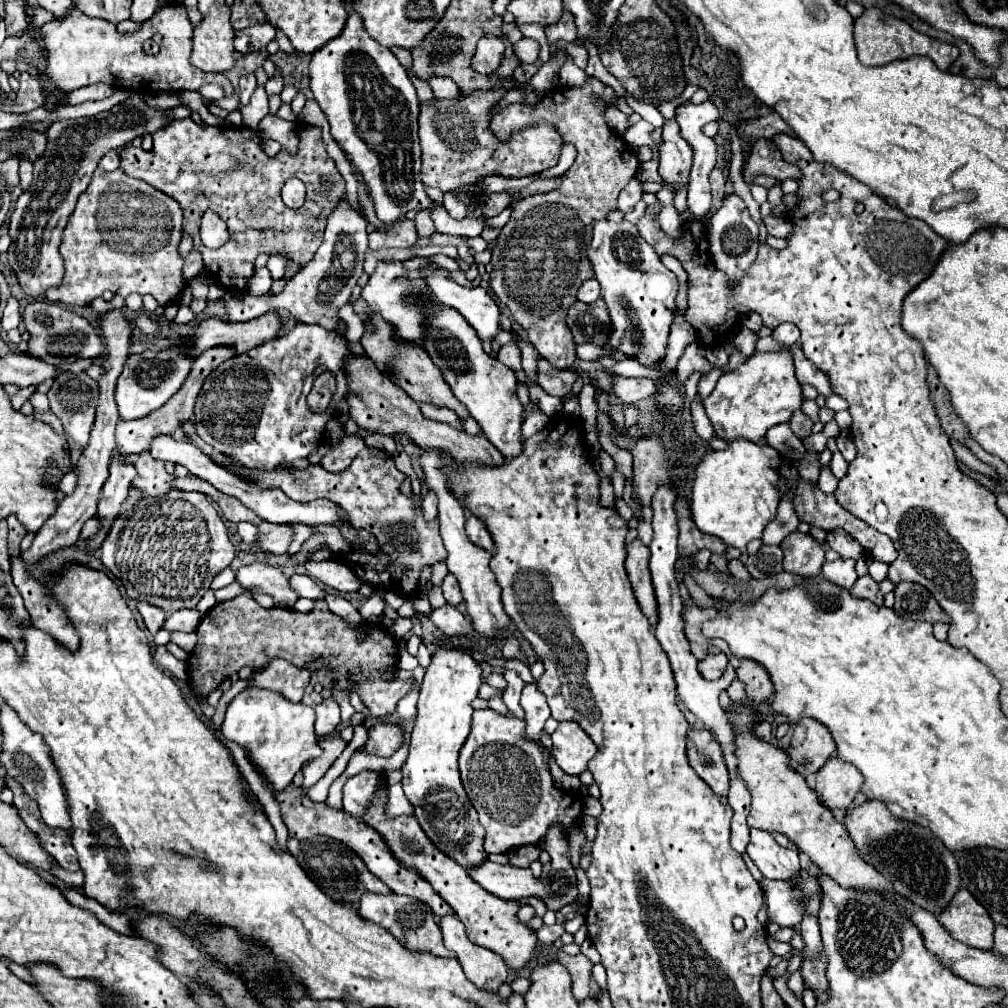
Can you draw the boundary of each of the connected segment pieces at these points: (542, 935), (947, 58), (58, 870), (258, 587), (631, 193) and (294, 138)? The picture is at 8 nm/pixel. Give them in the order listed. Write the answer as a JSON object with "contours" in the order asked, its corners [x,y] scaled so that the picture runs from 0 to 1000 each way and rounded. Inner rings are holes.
{"contours":[[[[540,917],[540,919],[532,925],[534,935],[538,935],[538,937],[548,937],[548,935],[554,933],[558,927],[560,927],[560,919],[556,919],[556,917],[550,917],[550,919],[542,919],[542,917]]],[[[871,8],[857,10],[857,14],[847,22],[847,38],[851,58],[859,65],[877,65],[881,62],[887,62],[889,58],[897,60],[903,56],[921,56],[933,69],[940,69],[940,65],[950,58],[950,46],[935,42],[931,38],[923,38],[921,34],[907,30],[899,20],[881,16]]],[[[54,851],[50,853],[50,857],[52,857],[50,865],[52,865],[58,873],[62,873],[65,879],[71,879],[71,881],[79,881],[79,879],[81,879],[81,873],[83,873],[83,867],[81,867],[81,865],[65,865],[65,863],[62,863],[62,859],[56,857]]],[[[252,558],[246,562],[240,562],[234,567],[234,575],[246,585],[246,587],[258,587],[266,589],[272,595],[272,601],[292,601],[296,595],[294,585],[288,581],[286,573],[276,562],[262,560],[262,558]]],[[[629,177],[623,181],[623,185],[615,190],[615,196],[613,196],[613,208],[617,211],[627,210],[630,207],[633,198],[637,196],[637,188],[635,188],[635,179]]],[[[264,113],[256,123],[258,135],[262,139],[274,139],[278,141],[286,151],[294,151],[296,145],[296,131],[290,121],[284,121],[272,113]]]]}

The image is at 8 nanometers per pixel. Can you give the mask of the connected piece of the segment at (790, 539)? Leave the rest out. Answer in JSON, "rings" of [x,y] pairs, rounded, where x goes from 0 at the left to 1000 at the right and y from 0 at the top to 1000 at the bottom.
{"rings":[[[796,528],[782,530],[774,544],[778,548],[778,565],[792,571],[812,571],[817,560],[817,542]]]}

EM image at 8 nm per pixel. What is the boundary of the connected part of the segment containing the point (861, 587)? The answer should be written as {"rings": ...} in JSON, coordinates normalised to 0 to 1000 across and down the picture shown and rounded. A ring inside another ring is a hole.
{"rings":[[[863,569],[853,571],[853,573],[849,575],[849,579],[845,581],[843,587],[845,587],[849,593],[861,593],[861,595],[865,595],[869,601],[875,601],[875,597],[877,597],[877,589],[873,587],[871,579],[865,575]]]}

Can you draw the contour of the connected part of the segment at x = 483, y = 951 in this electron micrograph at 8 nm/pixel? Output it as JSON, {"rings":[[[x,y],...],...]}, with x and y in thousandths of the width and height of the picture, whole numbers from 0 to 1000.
{"rings":[[[440,909],[437,913],[437,925],[440,929],[440,937],[452,946],[462,970],[476,982],[494,984],[496,976],[500,976],[504,968],[500,952],[492,944],[466,935],[452,909]]]}

